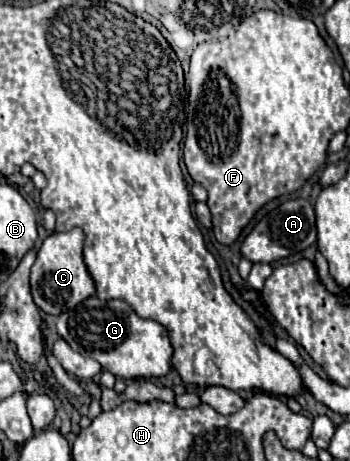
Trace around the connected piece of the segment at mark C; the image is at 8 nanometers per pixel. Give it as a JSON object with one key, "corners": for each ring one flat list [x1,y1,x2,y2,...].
{"corners":[[72,228,68,232,54,232,42,242,30,272,30,288,36,306,44,314,58,316,94,294,94,280,90,278,86,264,82,260,82,246,84,232,80,228]]}

